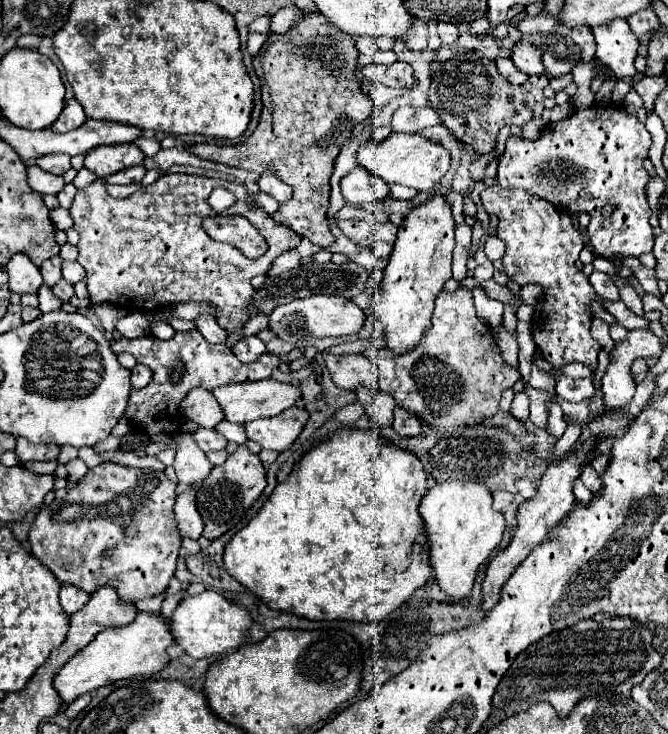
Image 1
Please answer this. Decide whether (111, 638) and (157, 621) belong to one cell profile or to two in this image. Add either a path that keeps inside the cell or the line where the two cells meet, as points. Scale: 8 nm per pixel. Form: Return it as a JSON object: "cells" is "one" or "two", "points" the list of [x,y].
{"cells":"one","points":[[134,632]]}

